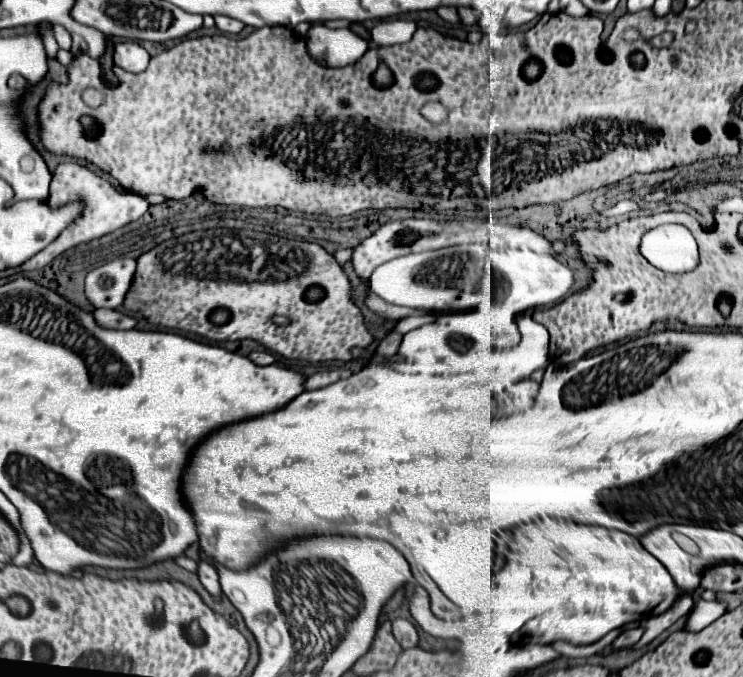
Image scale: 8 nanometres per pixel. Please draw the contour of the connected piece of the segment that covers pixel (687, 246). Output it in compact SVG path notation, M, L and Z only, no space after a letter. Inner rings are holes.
M664 224L648 230L640 242L640 254L656 268L670 274L692 272L700 264L698 244L688 228Z

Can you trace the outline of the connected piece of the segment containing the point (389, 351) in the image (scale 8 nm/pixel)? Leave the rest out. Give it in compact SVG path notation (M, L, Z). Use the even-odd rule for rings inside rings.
M390 332L390 334L388 334L388 338L386 338L386 340L382 340L382 342L378 344L376 354L382 354L382 356L394 356L394 354L398 352L400 342L402 342L402 336L400 336L398 332Z

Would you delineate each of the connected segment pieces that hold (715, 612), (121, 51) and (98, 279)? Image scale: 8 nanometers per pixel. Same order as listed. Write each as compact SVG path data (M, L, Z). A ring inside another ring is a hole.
M696 602L690 616L688 616L688 626L686 630L702 630L714 620L718 620L726 612L724 602ZM718 616L718 618L716 618Z
M126 40L114 46L114 64L124 68L126 72L134 72L134 74L144 72L148 68L148 62L150 62L150 54L138 42Z
M116 258L86 276L86 296L94 308L120 308L134 278L136 260Z

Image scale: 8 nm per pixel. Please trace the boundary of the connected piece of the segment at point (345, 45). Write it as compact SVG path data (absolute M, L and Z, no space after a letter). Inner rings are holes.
M312 24L306 34L310 56L330 68L344 68L356 64L368 50L368 42L350 32L348 28L332 30L324 24Z

